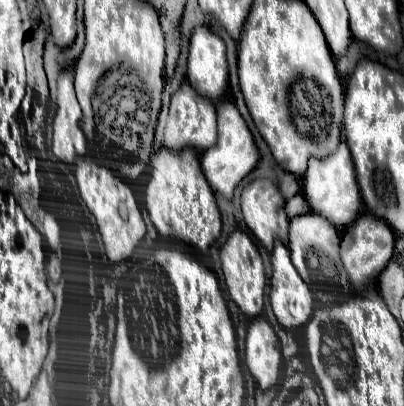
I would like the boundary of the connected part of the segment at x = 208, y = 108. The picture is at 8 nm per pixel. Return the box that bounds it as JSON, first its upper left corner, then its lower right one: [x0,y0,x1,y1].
[164,80,216,152]

